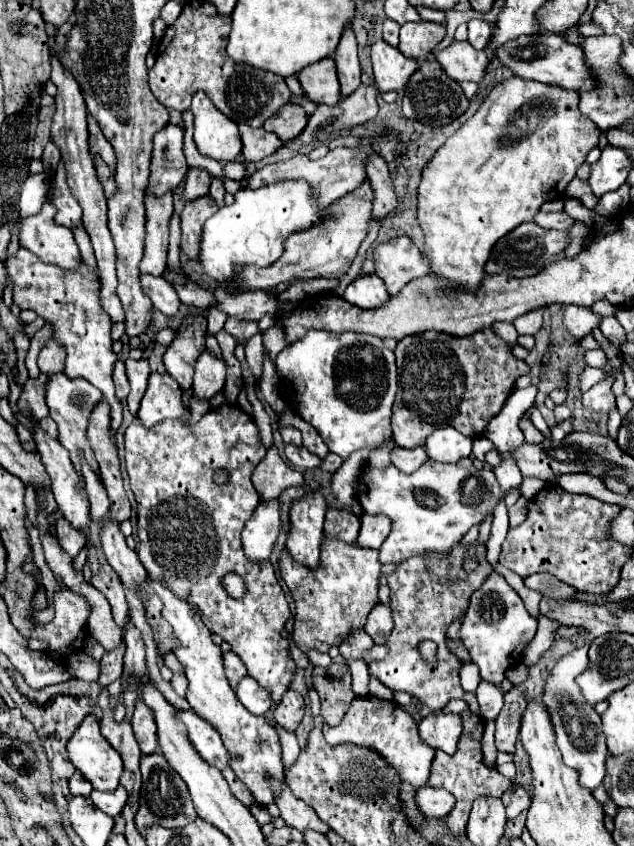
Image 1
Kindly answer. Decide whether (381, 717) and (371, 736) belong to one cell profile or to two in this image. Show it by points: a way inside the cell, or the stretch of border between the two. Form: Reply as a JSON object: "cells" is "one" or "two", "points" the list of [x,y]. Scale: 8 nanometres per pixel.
{"cells":"one","points":[[379,729]]}

